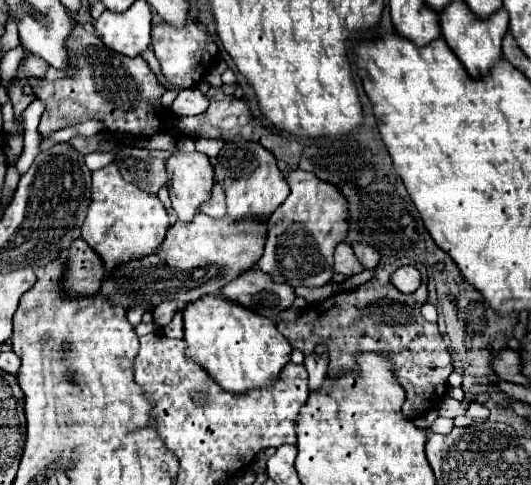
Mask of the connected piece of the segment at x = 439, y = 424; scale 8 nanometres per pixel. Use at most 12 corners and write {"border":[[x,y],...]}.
{"border":[[442,416],[432,422],[430,432],[448,434],[454,428],[452,418]]}

